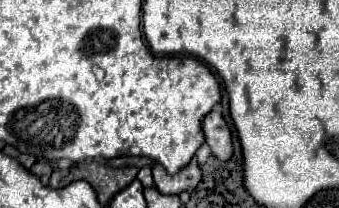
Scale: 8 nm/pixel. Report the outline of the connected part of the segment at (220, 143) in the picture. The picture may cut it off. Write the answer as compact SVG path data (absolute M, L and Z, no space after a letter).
M211 110L203 118L203 134L205 134L205 144L211 148L211 154L219 160L227 160L233 152L231 144L231 132L223 116L215 110Z

